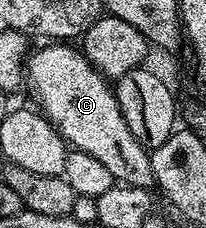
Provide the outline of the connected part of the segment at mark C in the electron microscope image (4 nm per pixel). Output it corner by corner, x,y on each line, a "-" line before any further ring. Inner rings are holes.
49,42
44,46
46,48
26,59
23,69
24,83
27,88
29,84
32,103
41,115
53,124
70,149
91,154
91,158
106,166
118,183
154,189
152,157
131,134
123,110
119,110
114,85
101,75
80,47
73,48
77,46
69,42

